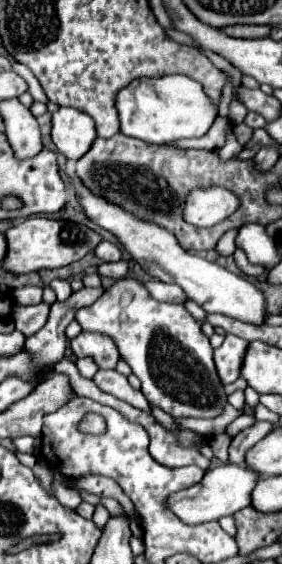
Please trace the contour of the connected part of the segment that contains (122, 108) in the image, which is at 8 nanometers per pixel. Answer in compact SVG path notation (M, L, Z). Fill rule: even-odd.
M174 74L174 76L160 76L160 78L136 78L134 82L130 82L128 86L124 86L118 94L116 94L116 110L118 110L118 118L120 118L120 132L132 138L140 138L148 144L168 144L168 142L176 142L180 138L198 138L202 134L208 132L208 128L212 126L212 122L216 120L216 110L212 100L204 94L202 86L182 74Z

